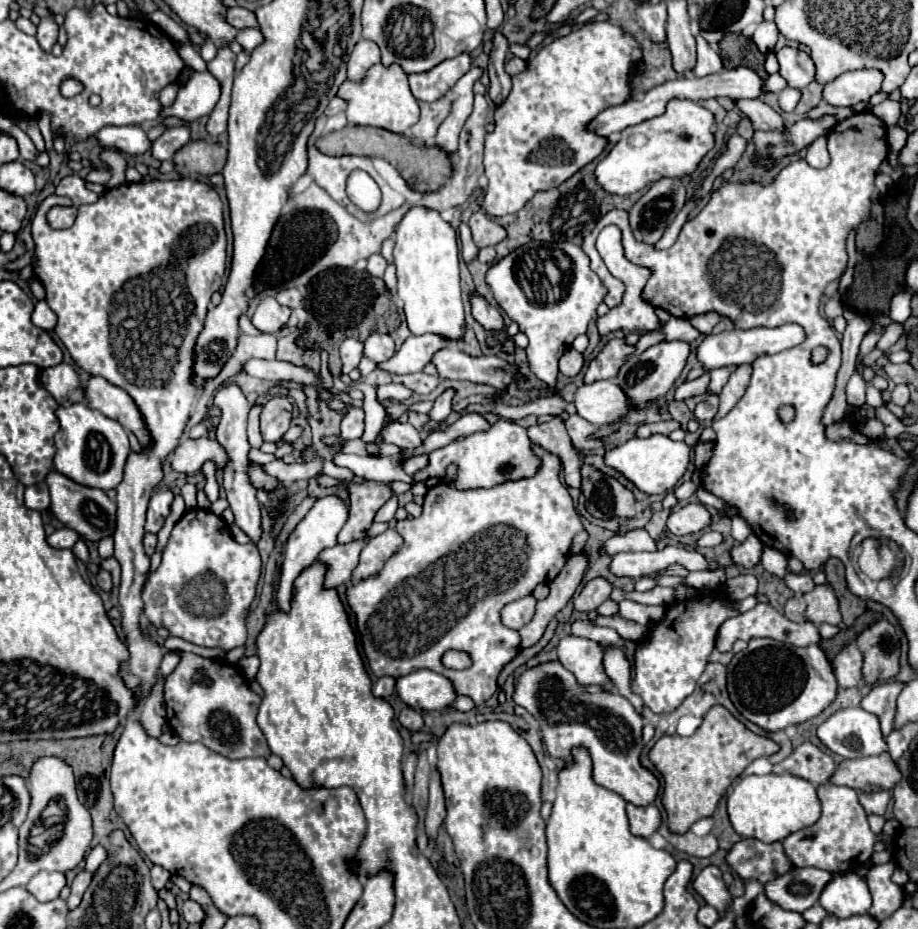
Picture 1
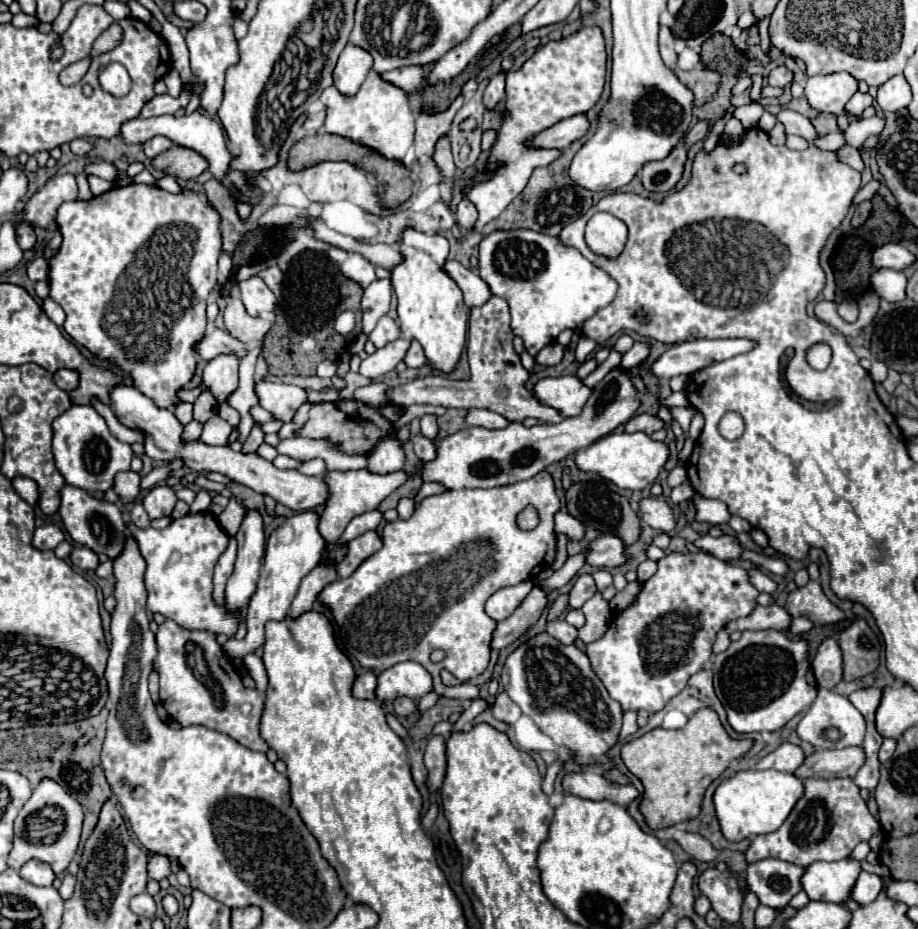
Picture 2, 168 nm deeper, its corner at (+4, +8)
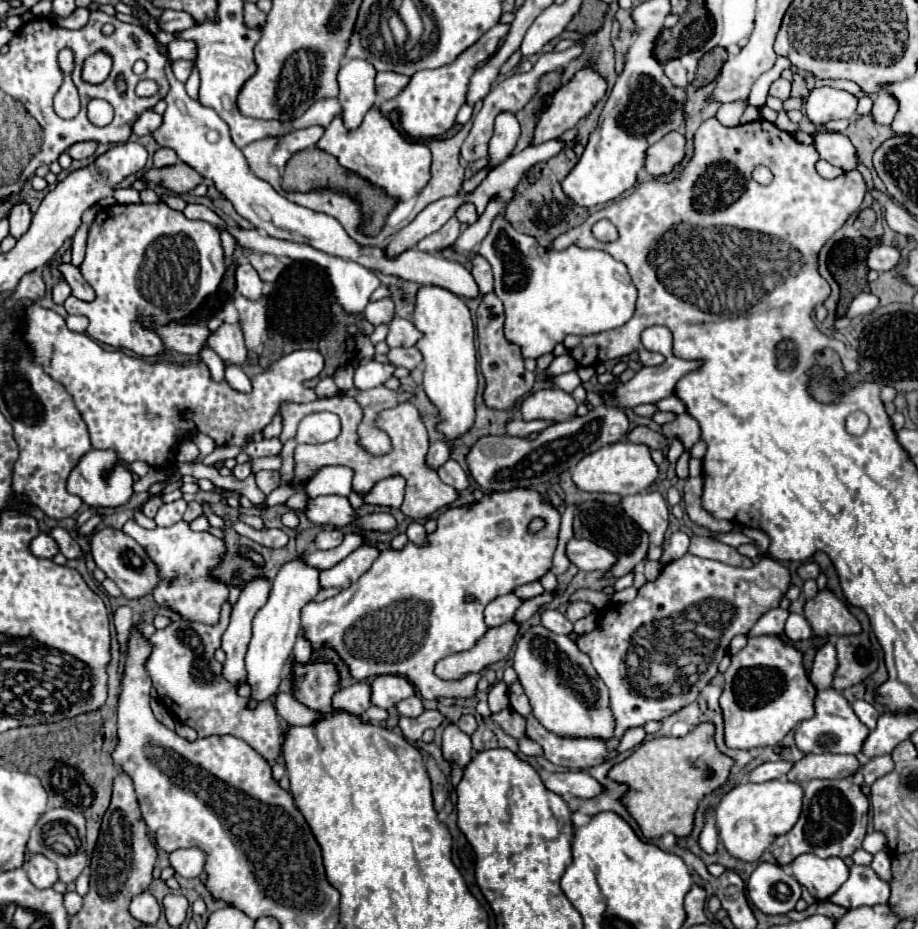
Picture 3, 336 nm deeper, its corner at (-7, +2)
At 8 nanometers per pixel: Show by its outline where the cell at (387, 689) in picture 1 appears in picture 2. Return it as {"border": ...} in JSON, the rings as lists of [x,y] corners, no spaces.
{"border":[[[364,672],[354,678],[352,684],[352,696],[360,700],[374,700],[374,688],[376,688],[376,674]]]}

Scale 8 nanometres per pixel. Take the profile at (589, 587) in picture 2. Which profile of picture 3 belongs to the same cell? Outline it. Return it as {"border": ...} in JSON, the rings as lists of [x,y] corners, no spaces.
{"border":[[[573,602],[573,604],[569,604],[569,608],[567,608],[567,618],[569,618],[571,622],[577,622],[579,618],[591,616],[591,614],[597,614],[597,608],[595,608],[593,604],[589,604],[589,602]]]}

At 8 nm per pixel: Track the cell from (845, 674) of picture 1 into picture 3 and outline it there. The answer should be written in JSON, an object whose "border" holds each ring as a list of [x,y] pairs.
{"border":[[[825,644],[819,648],[815,662],[813,662],[813,670],[809,674],[811,682],[817,686],[817,690],[829,690],[833,686],[833,678],[837,672],[837,650],[833,644]]]}

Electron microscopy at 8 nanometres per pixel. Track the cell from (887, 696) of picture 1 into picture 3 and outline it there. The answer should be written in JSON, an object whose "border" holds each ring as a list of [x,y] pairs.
{"border":[[[857,700],[857,702],[853,702],[853,710],[855,710],[855,714],[859,716],[859,720],[861,720],[867,728],[875,730],[879,712],[875,710],[873,704],[869,704],[869,702],[865,702],[865,700]]]}

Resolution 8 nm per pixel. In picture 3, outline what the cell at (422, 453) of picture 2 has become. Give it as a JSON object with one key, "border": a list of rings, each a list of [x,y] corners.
{"border":[[[449,458],[449,460],[437,470],[437,474],[439,474],[439,478],[441,478],[445,484],[449,484],[449,486],[453,486],[453,488],[457,488],[457,490],[465,490],[465,488],[469,486],[469,476],[467,476],[465,470],[459,466],[459,462],[455,462],[453,458]]]}

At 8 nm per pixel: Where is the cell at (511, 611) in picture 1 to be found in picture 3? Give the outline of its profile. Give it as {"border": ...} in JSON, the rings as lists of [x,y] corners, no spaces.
{"border":[[[513,592],[495,598],[485,608],[485,622],[487,622],[487,626],[495,628],[495,626],[501,626],[501,624],[513,620],[513,616],[515,616],[515,612],[517,612],[517,608],[521,604],[523,604],[523,600],[519,596],[515,596]]]}

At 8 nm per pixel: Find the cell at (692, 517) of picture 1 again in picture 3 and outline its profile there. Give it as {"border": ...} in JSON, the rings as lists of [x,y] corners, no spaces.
{"border":[[[641,492],[625,496],[621,502],[625,514],[629,514],[651,538],[655,546],[663,542],[663,534],[669,526],[669,508],[659,492]]]}

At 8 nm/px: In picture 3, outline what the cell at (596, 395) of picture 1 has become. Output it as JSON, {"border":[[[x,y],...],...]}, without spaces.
{"border":[[[545,388],[523,400],[521,414],[523,420],[569,420],[577,414],[577,400],[561,388]]]}

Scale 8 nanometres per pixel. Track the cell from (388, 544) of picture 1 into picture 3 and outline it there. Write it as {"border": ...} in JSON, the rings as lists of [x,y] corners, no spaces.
{"border":[[[363,544],[361,548],[357,548],[353,554],[349,554],[345,560],[341,560],[339,564],[335,564],[329,570],[321,572],[321,586],[337,586],[337,588],[347,588],[353,582],[357,582],[375,562],[375,558],[379,556],[379,550],[375,546],[367,546]]]}

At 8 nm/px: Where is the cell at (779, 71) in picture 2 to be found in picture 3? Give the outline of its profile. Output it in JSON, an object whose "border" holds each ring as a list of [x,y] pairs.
{"border":[[[785,78],[775,80],[775,82],[771,84],[771,90],[769,90],[771,96],[777,96],[777,98],[781,98],[781,100],[787,100],[787,98],[789,98],[789,92],[791,92],[791,82],[785,80]]]}

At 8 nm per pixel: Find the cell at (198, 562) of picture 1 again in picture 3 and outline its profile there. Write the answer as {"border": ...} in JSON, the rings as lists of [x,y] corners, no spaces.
{"border":[[[133,518],[127,520],[123,532],[135,538],[149,558],[157,564],[161,584],[153,590],[153,598],[159,606],[165,606],[177,612],[183,620],[201,622],[201,624],[217,624],[219,610],[225,598],[229,596],[229,586],[219,578],[211,576],[211,570],[221,564],[227,552],[227,544],[223,538],[213,536],[211,532],[193,532],[187,522],[177,522],[169,528],[145,530]]]}

